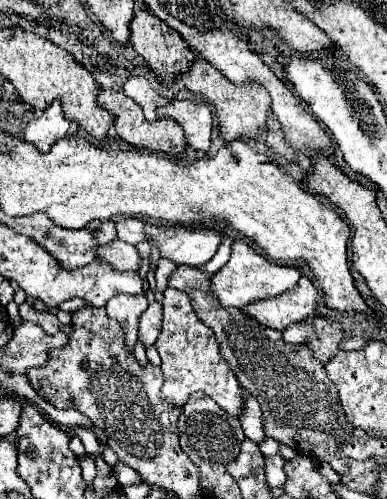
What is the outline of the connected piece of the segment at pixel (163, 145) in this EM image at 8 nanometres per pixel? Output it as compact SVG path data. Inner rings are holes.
M102 88L100 94L98 94L98 104L102 108L108 108L114 116L114 126L116 126L116 132L122 140L126 140L128 144L132 146L138 146L138 148L148 148L150 152L164 152L168 156L180 156L184 152L184 146L186 146L186 140L184 140L184 132L180 130L180 126L172 120L172 118L162 118L162 120L154 120L154 122L148 122L140 110L140 106L128 98L122 90L110 90L110 88Z

